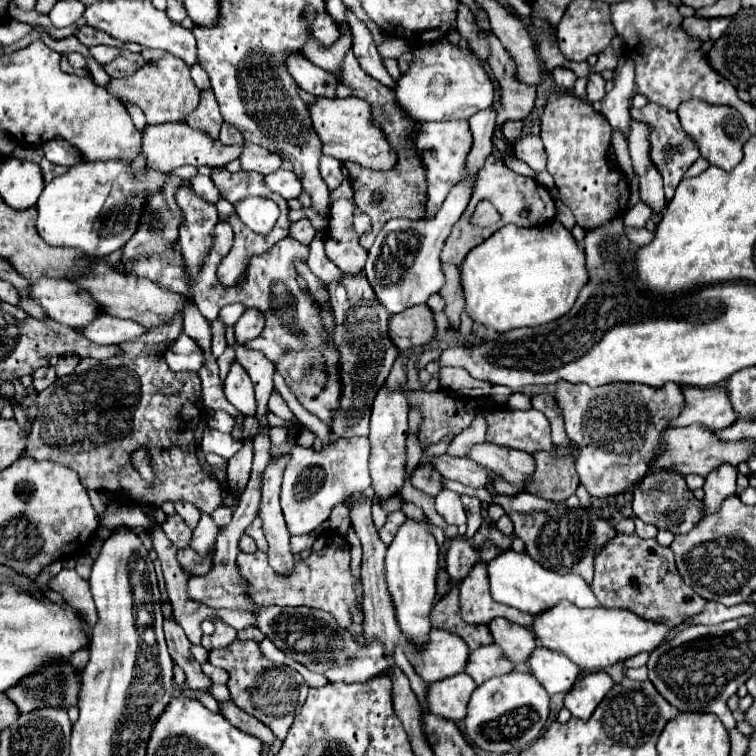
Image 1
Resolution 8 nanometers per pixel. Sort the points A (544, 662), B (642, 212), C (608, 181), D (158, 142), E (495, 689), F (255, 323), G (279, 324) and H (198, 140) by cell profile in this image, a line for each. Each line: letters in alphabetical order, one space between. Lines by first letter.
A
B
C
D H
E
F
G

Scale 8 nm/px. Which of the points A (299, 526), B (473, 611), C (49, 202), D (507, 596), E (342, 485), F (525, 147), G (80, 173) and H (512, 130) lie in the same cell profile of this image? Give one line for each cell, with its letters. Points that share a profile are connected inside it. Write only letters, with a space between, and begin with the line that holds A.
A E
B
C G
D
F
H

